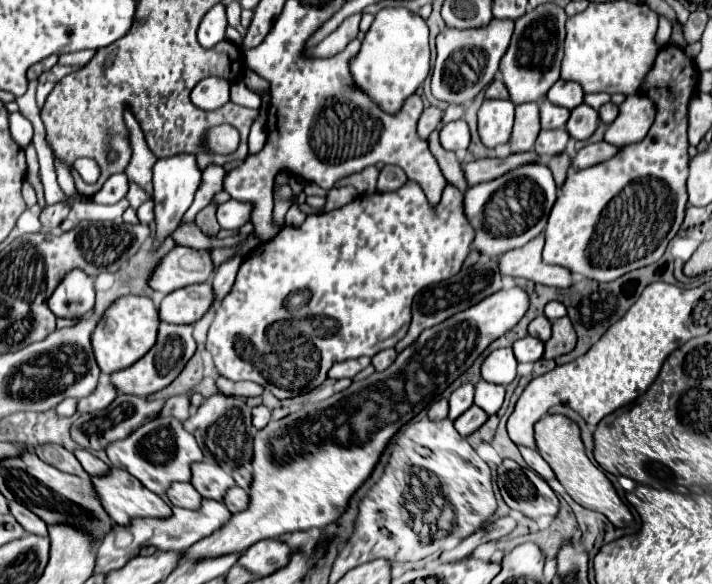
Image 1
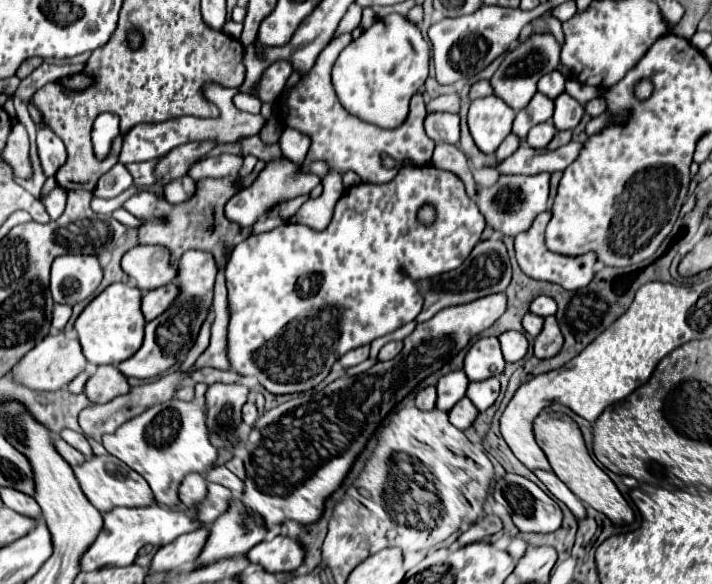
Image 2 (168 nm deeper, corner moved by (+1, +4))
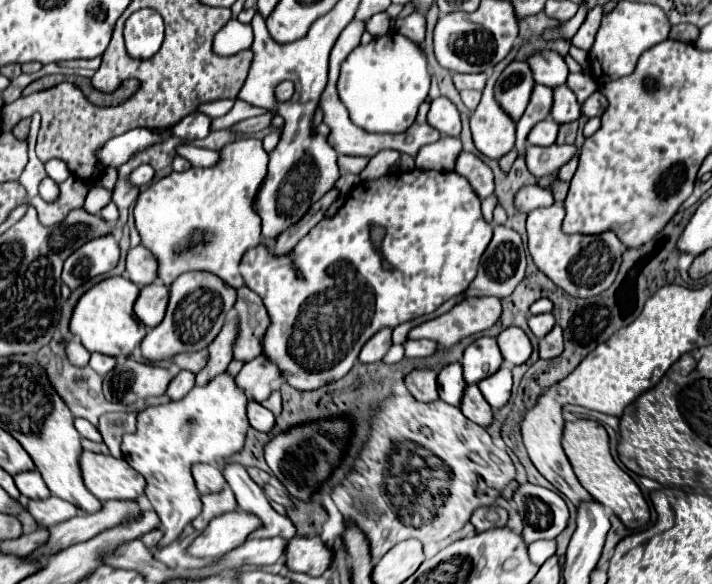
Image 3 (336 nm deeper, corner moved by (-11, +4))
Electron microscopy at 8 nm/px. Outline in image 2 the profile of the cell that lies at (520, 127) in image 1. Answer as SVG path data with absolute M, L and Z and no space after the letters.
M510 134L510 136L500 144L500 148L496 150L496 158L498 158L498 160L508 158L516 148L520 148L520 140L518 140L516 134Z

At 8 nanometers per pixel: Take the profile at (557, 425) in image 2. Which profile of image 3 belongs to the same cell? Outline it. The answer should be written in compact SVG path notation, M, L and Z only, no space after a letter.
M572 420L566 422L564 426L564 452L570 458L570 464L574 468L574 474L578 476L580 484L602 504L612 508L612 512L622 520L622 524L630 530L638 530L642 528L648 520L650 520L650 510L648 504L642 496L642 490L638 488L638 484L614 462L612 454L610 454L610 438L608 432L602 424L594 422L594 420Z

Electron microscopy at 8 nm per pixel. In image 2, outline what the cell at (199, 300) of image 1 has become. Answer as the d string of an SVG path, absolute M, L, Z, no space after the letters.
M170 282L162 288L156 288L148 294L144 294L142 298L142 314L146 320L154 320L156 316L160 316L164 310L168 310L172 306L172 302L178 298L180 294L180 286L176 282Z

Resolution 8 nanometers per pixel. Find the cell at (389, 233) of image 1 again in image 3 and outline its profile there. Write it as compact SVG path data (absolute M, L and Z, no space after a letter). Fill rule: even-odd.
M410 170L410 172L392 172L376 178L376 180L362 180L358 186L352 188L352 192L348 194L346 202L340 206L340 210L332 216L332 218L324 218L322 222L318 222L302 240L300 244L288 252L286 256L276 258L268 248L264 248L262 244L248 250L240 262L240 274L244 276L244 282L250 290L254 290L266 304L266 310L272 318L272 324L268 328L268 334L264 336L264 354L268 354L268 358L272 358L280 370L284 380L290 386L296 386L298 390L316 390L316 386L324 386L328 382L336 382L340 380L344 374L348 374L348 370L352 368L354 360L358 360L360 348L364 346L364 342L368 338L372 338L372 334L376 334L376 330L380 330L380 326L392 326L396 328L398 324L424 316L424 314L432 314L440 304L444 304L446 300L450 300L454 294L464 292L470 282L476 276L476 268L480 262L480 256L484 254L486 246L490 244L492 238L492 226L488 222L484 222L482 212L480 212L480 198L476 198L470 182L456 174L456 172L436 172L436 170ZM370 226L386 226L386 236L382 240L382 248L376 250L370 242ZM292 262L302 270L304 280L298 280L292 272Z

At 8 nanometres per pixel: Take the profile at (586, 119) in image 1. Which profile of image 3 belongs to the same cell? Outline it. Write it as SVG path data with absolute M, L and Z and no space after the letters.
M558 86L552 92L554 92L554 102L550 108L552 120L556 120L558 124L578 120L580 104L576 102L576 96L572 94L572 90L568 90L568 86Z

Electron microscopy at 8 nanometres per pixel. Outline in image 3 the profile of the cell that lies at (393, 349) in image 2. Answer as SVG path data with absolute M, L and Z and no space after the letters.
M406 340L404 346L408 358L424 358L424 356L432 356L438 344L434 340Z

